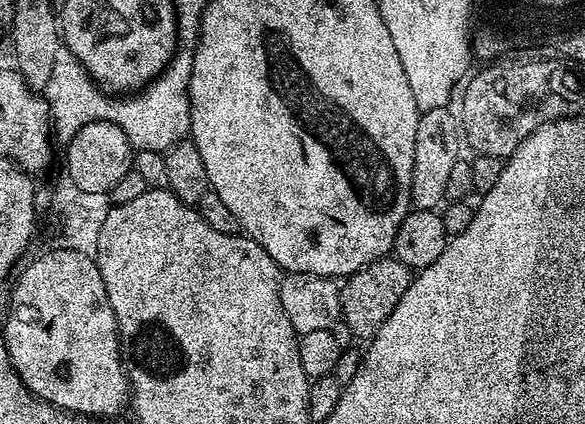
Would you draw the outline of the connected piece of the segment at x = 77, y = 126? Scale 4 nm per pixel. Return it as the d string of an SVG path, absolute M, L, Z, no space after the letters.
M64 47L55 50L55 58L51 62L51 78L43 89L43 99L49 106L51 128L61 142L68 142L83 126L87 126L96 120L111 122L127 134L129 143L137 150L155 150L162 154L169 151L174 144L182 143L189 136L189 123L191 122L191 110L189 109L189 79L191 78L191 66L193 65L193 52L187 50L178 51L170 60L169 65L160 72L151 83L145 85L136 94L113 95L106 94L98 85L93 83L88 72L82 68L81 63Z

